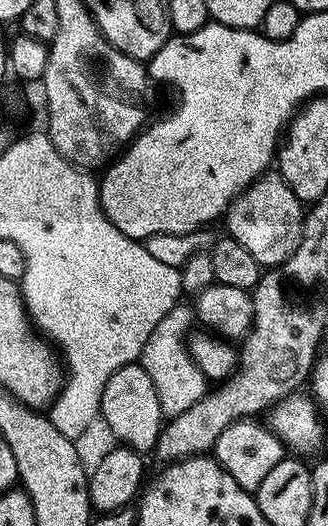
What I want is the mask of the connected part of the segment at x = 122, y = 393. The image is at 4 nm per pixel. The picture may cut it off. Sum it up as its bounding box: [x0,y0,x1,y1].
[100,364,164,453]

